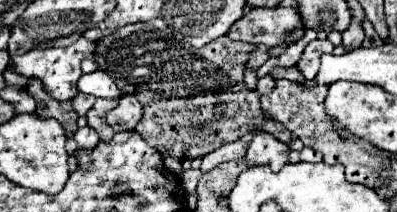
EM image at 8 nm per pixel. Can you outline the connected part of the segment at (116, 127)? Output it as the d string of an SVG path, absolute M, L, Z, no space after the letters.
M123 95L119 105L109 111L105 121L113 127L113 131L131 131L143 117L143 107L135 95Z

